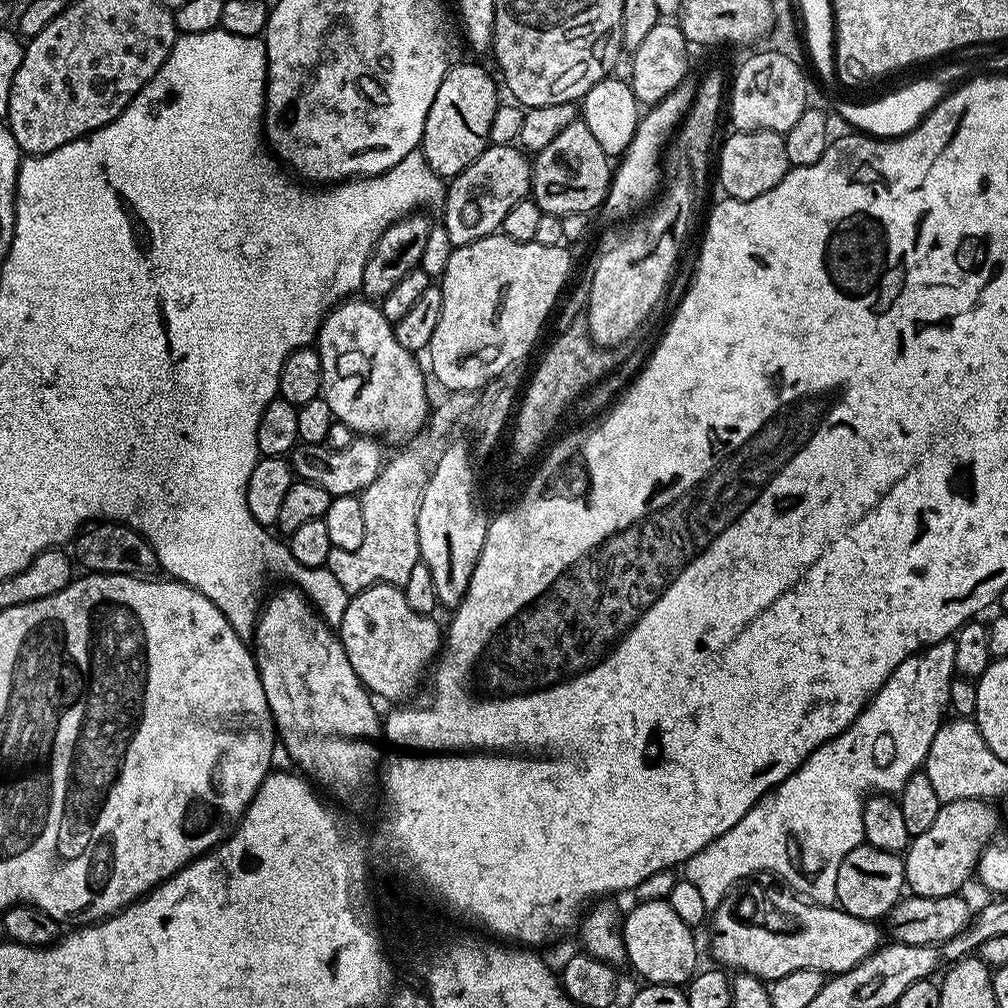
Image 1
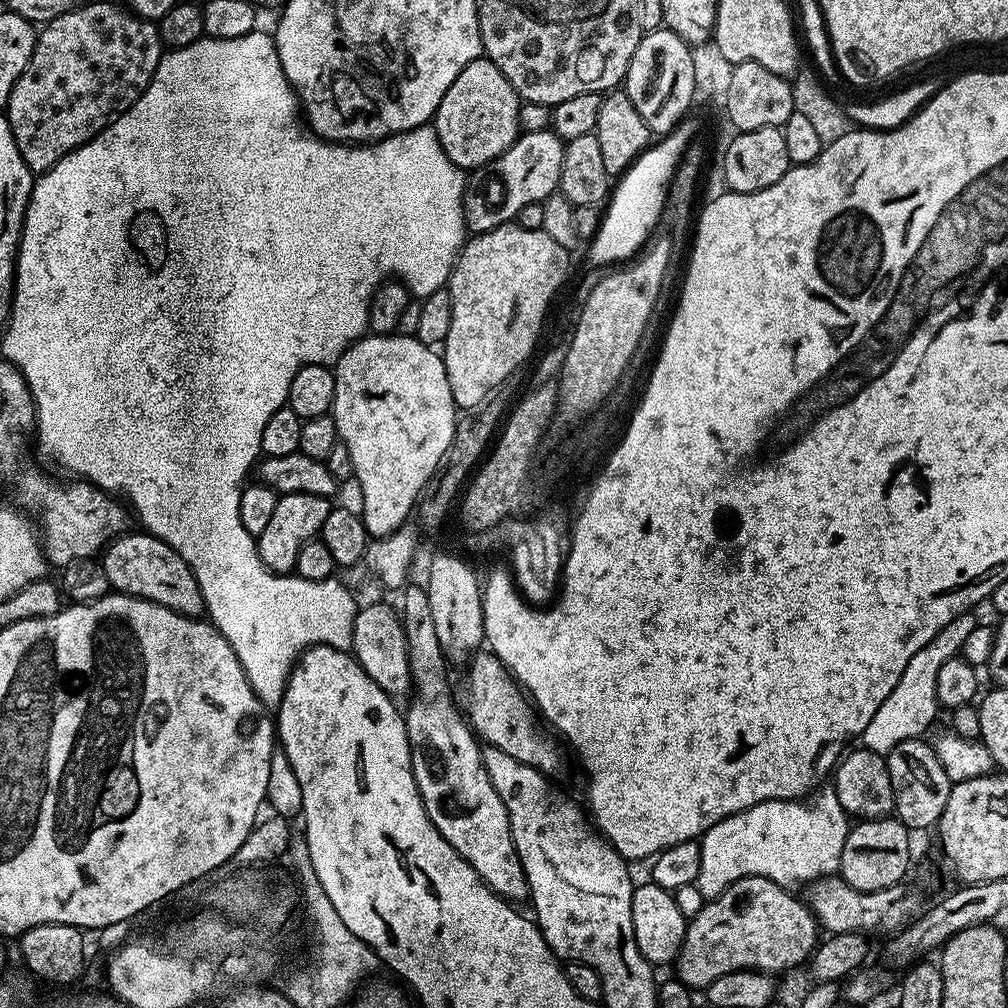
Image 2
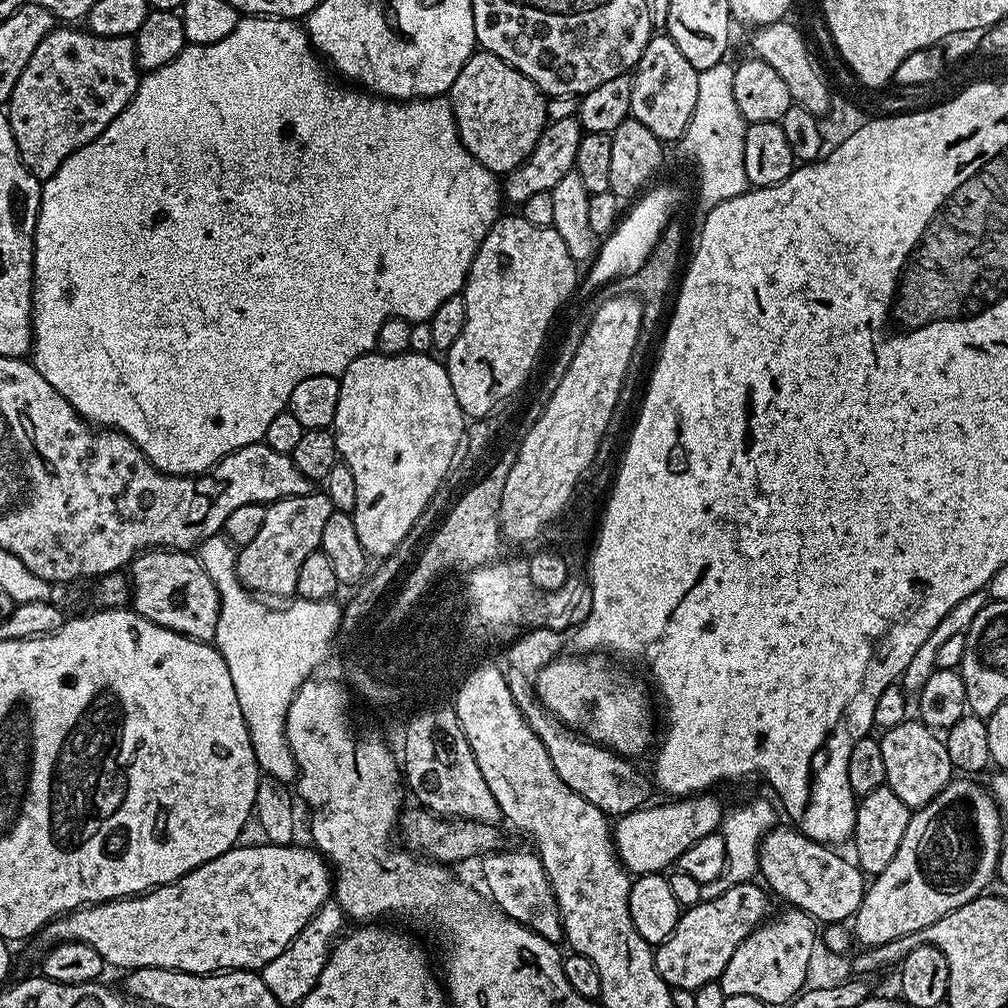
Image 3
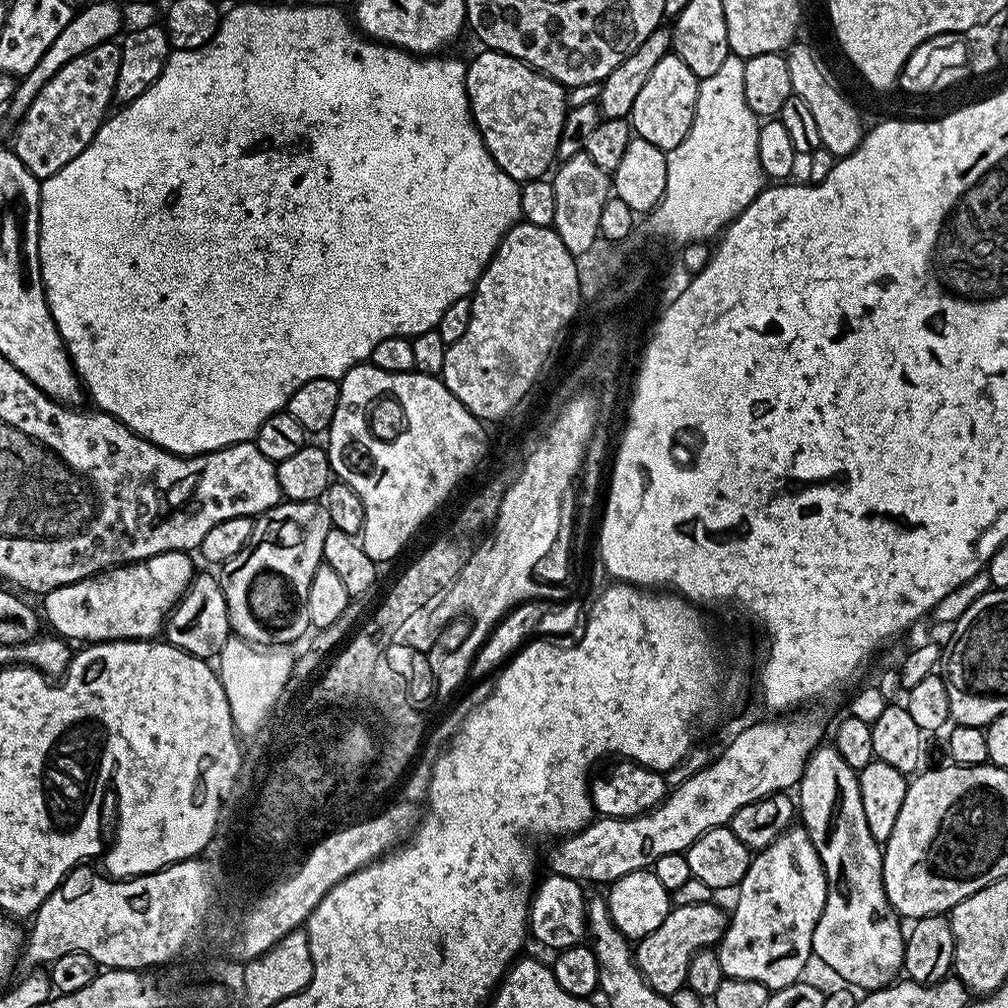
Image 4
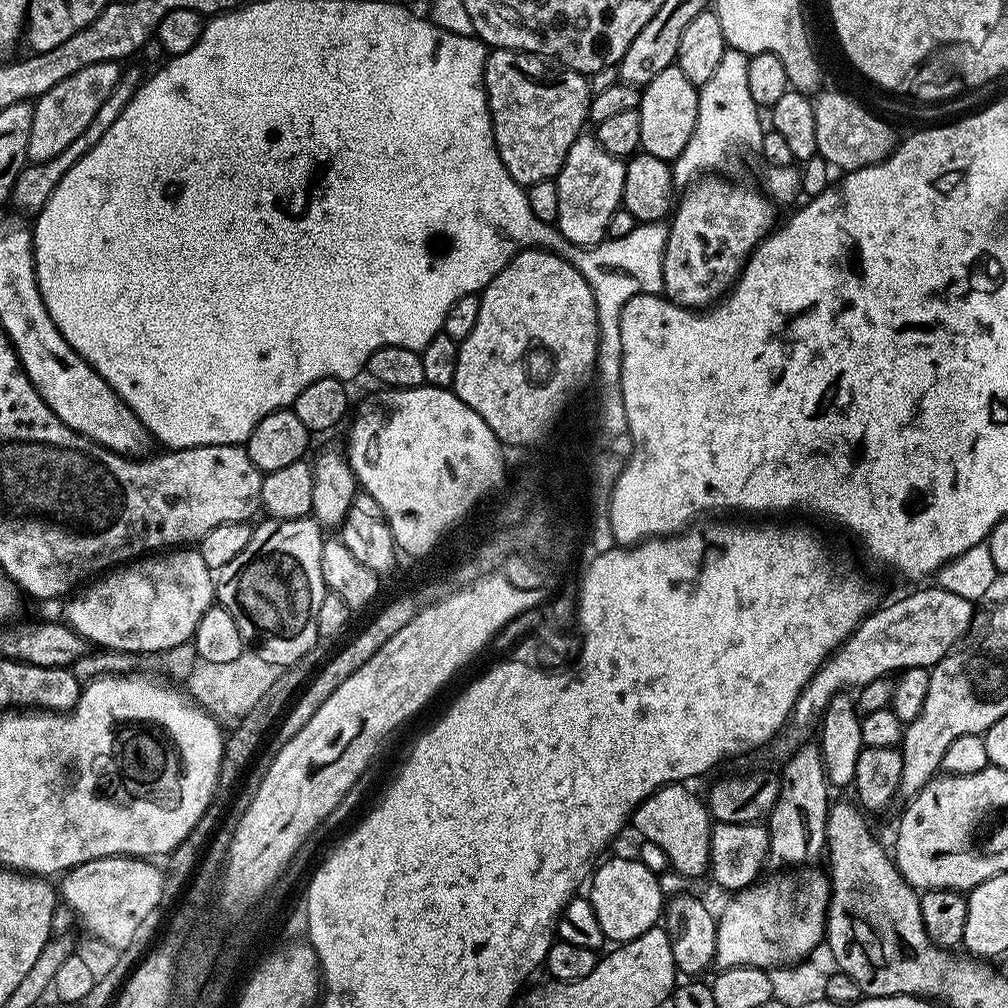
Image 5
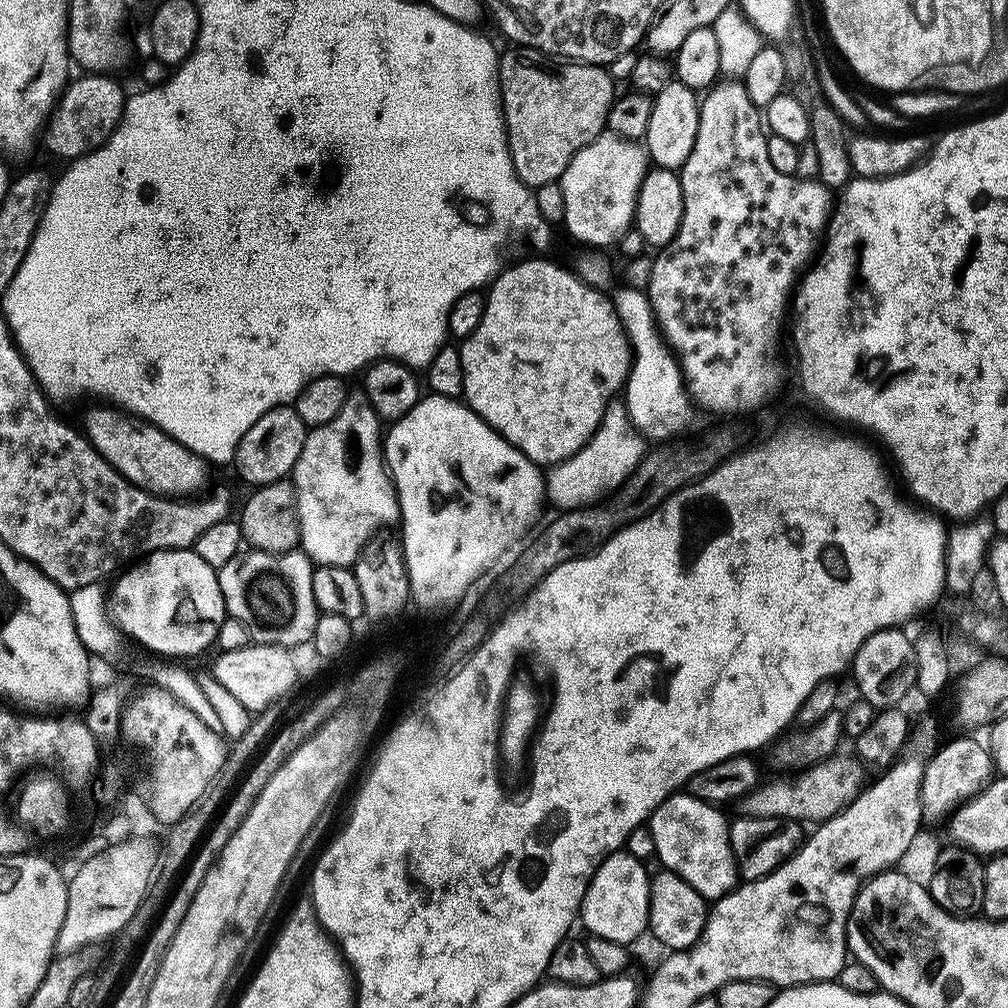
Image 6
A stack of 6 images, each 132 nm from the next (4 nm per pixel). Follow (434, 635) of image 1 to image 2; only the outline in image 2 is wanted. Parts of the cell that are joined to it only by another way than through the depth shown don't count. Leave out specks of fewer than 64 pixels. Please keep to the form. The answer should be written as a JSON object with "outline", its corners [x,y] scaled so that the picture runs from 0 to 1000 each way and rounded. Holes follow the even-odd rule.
{"outline":[[[376,597],[356,604],[351,617],[348,650],[359,661],[359,665],[380,687],[390,692],[397,692],[401,686],[406,686],[405,642],[401,639],[401,621],[397,618],[394,604],[384,598]],[[484,645],[473,646],[467,652],[466,658],[468,664],[464,667],[462,714],[469,727],[483,741],[498,744],[506,748],[506,752],[514,752],[516,758],[524,758],[539,766],[541,770],[551,772],[560,762],[561,739],[537,721],[530,709],[528,695],[500,664],[500,658],[491,649]]]}

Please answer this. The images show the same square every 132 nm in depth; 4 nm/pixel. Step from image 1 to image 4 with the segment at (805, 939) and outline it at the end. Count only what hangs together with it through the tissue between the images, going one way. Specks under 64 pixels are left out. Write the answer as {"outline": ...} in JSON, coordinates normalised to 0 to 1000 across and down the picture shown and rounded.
{"outline":[[[672,896],[667,904],[661,907],[657,919],[649,923],[649,927],[641,927],[637,932],[630,934],[631,957],[650,984],[666,990],[669,982],[682,977],[685,954],[688,946],[713,938],[723,916],[719,902],[717,905],[710,897]]]}

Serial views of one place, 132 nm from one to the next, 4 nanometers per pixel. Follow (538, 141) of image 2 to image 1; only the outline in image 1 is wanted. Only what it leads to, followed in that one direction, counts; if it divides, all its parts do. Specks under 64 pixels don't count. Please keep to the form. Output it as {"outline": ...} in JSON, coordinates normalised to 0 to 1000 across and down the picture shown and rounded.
{"outline":[[[485,142],[480,152],[462,169],[447,176],[438,195],[440,218],[446,241],[454,246],[479,234],[489,233],[498,224],[498,216],[516,198],[525,197],[528,188],[528,159],[525,152],[504,143]]]}

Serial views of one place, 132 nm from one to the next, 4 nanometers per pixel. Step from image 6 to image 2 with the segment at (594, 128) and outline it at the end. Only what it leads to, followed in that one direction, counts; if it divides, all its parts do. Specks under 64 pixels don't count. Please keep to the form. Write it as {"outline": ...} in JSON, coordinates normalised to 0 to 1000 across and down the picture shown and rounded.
{"outline":[[[477,58],[466,62],[454,77],[438,93],[438,101],[431,116],[431,126],[438,141],[438,149],[455,167],[467,169],[477,167],[494,157],[517,134],[516,94],[506,85],[502,73],[490,65],[490,62]]]}

